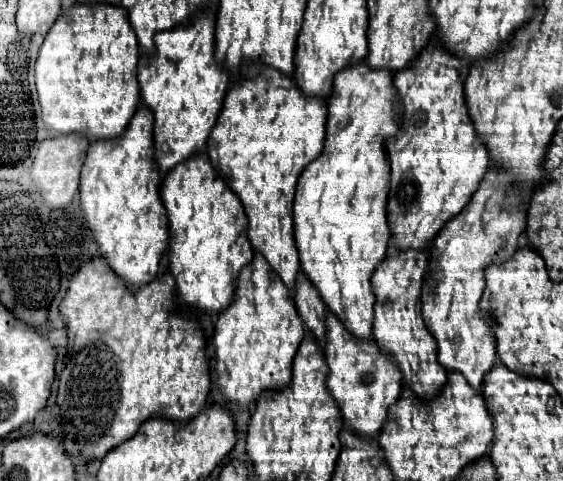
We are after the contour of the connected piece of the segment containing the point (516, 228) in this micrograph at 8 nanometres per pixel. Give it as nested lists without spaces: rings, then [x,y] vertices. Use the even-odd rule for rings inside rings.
[[[493,162],[489,164],[489,170],[485,178],[481,180],[477,192],[473,194],[471,202],[451,218],[441,232],[435,236],[435,250],[433,250],[433,280],[435,286],[423,286],[421,294],[421,306],[423,306],[423,318],[425,324],[429,326],[429,332],[437,340],[439,346],[439,362],[443,364],[445,370],[455,370],[461,372],[467,382],[479,390],[483,384],[485,372],[493,368],[495,362],[495,338],[489,330],[489,318],[485,312],[479,310],[479,300],[485,290],[485,270],[495,264],[495,260],[509,260],[515,250],[517,250],[517,240],[519,234],[527,228],[527,212],[525,212],[525,202],[521,194],[509,194],[509,174],[501,174],[501,170],[493,170]]]

